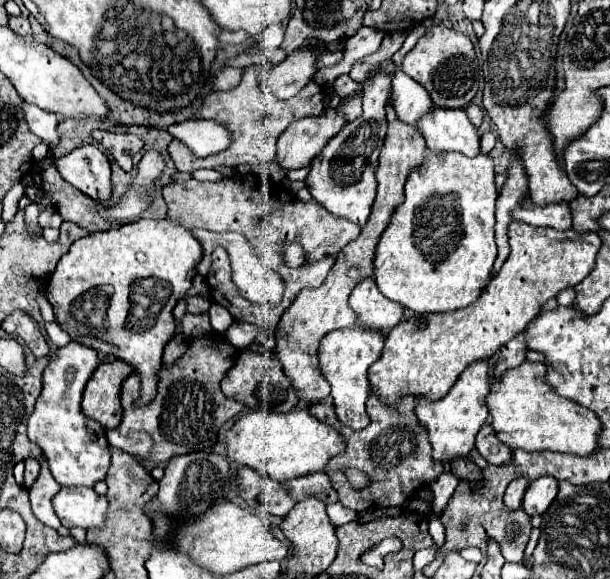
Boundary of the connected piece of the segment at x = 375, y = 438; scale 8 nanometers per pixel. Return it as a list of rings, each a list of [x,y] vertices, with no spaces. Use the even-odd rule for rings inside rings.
[[[330,397],[326,401],[314,401],[314,405],[308,407],[308,411],[318,417],[320,421],[330,423],[338,433],[346,437],[346,453],[330,459],[326,473],[330,475],[330,481],[334,483],[336,491],[340,493],[340,503],[354,511],[366,511],[370,507],[382,505],[402,505],[408,501],[420,487],[426,487],[436,481],[436,477],[444,471],[444,465],[438,465],[434,457],[430,457],[430,439],[426,437],[426,431],[418,425],[418,419],[414,417],[414,397],[402,397],[402,401],[396,407],[382,405],[378,397],[370,397],[370,419],[372,423],[366,429],[354,431],[346,429],[342,421],[338,421],[338,415],[334,413],[334,403]],[[344,469],[362,469],[366,477],[370,479],[370,485],[366,489],[352,489],[350,481],[346,481]]]

